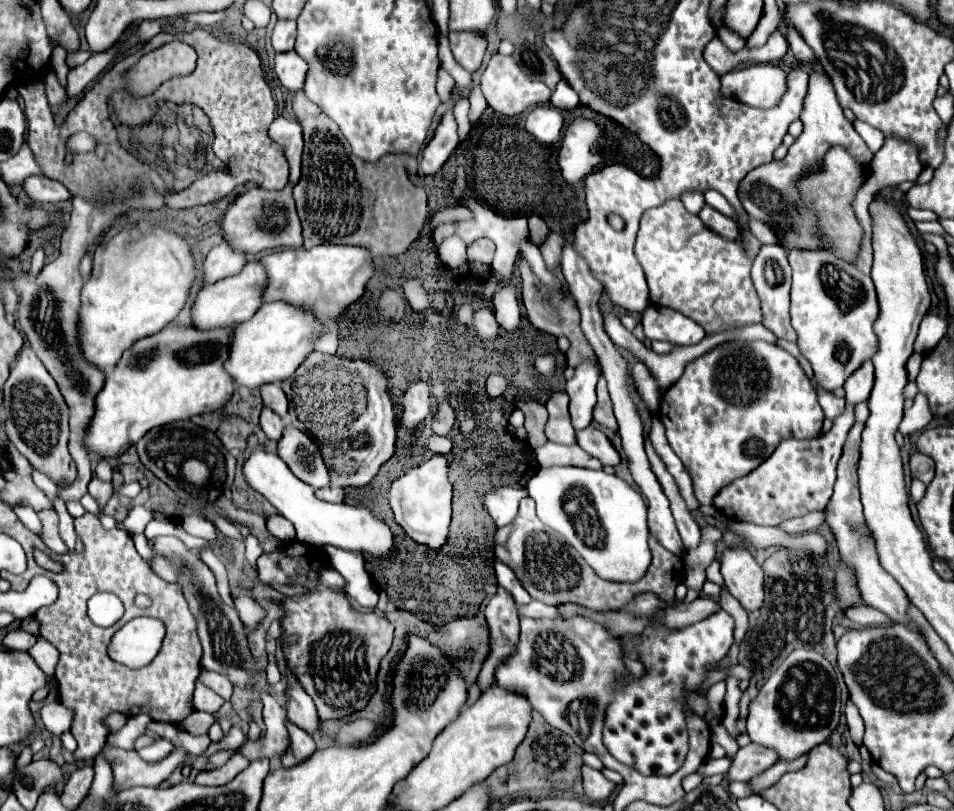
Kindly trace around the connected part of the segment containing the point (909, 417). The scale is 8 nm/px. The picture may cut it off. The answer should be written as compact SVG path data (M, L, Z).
M918 394L918 396L914 398L914 406L904 412L904 418L902 418L902 422L900 422L900 432L902 432L902 434L920 432L930 420L932 420L932 412L930 412L930 408L928 408L926 396Z

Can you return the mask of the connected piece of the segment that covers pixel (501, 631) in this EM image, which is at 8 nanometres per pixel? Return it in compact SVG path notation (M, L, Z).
M498 588L498 594L486 606L486 620L490 628L492 652L478 676L478 686L482 692L494 684L496 664L502 664L502 660L506 660L514 652L512 648L518 640L518 606L502 588Z

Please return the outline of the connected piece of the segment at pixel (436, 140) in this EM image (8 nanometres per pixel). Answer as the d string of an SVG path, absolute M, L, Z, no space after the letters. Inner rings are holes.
M448 110L440 118L440 124L434 132L434 138L422 150L420 170L428 170L428 174L436 174L442 168L442 164L450 158L450 154L454 152L458 142L460 142L458 124L454 120L454 112Z

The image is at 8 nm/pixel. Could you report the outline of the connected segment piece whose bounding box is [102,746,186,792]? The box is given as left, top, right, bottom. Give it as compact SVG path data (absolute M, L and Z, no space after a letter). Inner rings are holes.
M104 746L102 754L110 760L114 772L114 788L118 788L118 792L132 786L158 786L174 772L174 768L186 762L184 748L176 748L166 760L154 764L146 764L134 750L126 752L120 748Z

